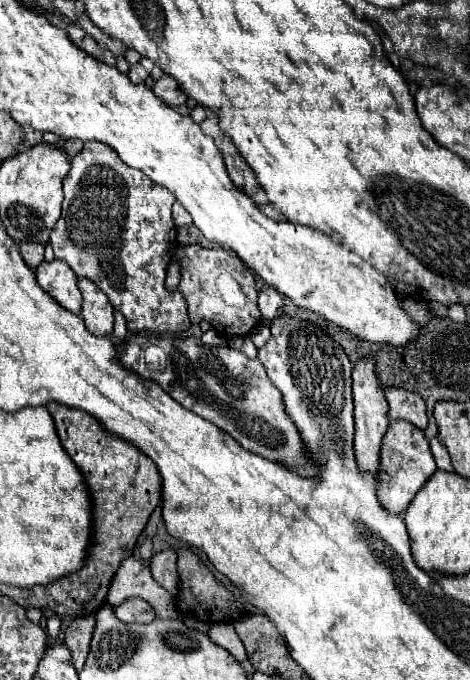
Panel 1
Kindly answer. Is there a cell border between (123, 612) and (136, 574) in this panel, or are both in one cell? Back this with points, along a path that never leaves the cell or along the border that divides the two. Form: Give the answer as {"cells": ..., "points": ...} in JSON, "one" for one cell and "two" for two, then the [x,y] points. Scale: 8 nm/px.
{"cells":"two","points":[[114,607],[120,605],[124,600],[127,600],[128,598],[140,597],[152,605],[152,608],[155,612],[155,619]]}

